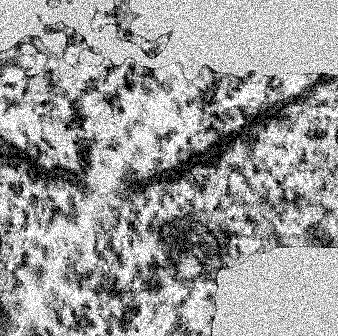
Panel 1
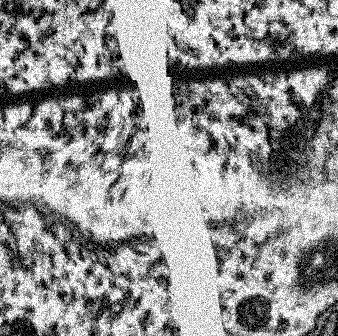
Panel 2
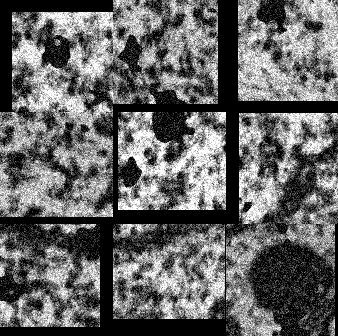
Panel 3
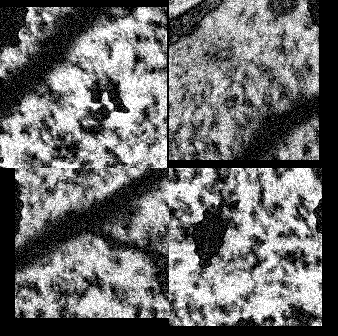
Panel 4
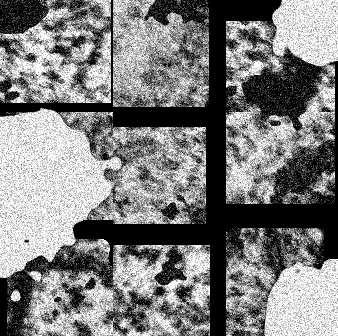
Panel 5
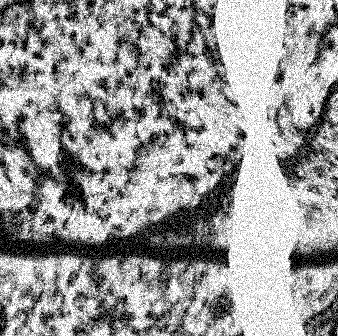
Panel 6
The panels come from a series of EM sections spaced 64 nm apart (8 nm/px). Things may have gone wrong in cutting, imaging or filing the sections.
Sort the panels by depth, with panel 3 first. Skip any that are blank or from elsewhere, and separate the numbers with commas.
3, 2, 4, 6, 5, 1

